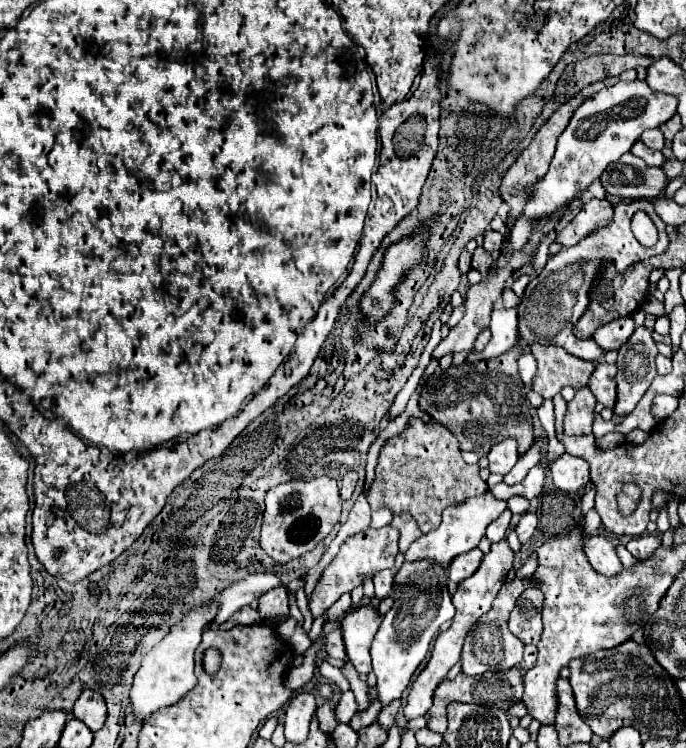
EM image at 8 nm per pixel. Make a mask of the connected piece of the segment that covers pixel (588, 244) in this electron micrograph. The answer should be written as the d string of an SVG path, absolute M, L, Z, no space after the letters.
M634 200L628 204L620 202L614 208L614 218L608 228L602 228L596 234L590 234L586 240L582 240L580 244L576 244L572 248L562 248L556 256L552 256L548 260L542 274L536 276L526 286L526 292L518 304L518 318L520 318L520 344L518 346L522 346L522 344L530 346L530 344L538 342L540 338L554 338L554 344L562 346L572 356L578 356L578 358L590 360L590 362L602 360L604 352L600 350L600 346L596 346L594 340L580 340L572 332L574 324L578 322L578 318L584 314L584 310L588 306L588 292L590 292L590 286L594 284L596 276L600 274L600 268L604 266L604 262L612 260L616 264L616 268L620 272L624 272L634 262L662 254L668 248L668 234L666 234L664 222L660 222L656 226L660 238L654 246L646 248L634 238L634 234L630 230L630 220L638 210L646 212L648 216L654 212L650 200Z

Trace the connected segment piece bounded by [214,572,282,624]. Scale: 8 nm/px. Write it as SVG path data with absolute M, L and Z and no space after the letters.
M262 572L262 574L250 574L244 580L232 584L230 588L222 590L216 600L220 604L218 614L216 614L216 624L226 622L236 610L242 606L248 606L252 600L258 600L264 592L282 586L280 578L274 572Z

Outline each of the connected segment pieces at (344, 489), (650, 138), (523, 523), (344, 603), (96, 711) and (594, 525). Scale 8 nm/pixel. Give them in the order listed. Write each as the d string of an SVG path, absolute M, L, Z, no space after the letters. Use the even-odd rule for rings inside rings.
M351 470L340 481L340 496L343 500L349 500L358 481L358 474Z
M658 128L642 132L640 140L642 140L648 148L652 148L652 150L662 150L662 148L664 148L664 136L662 136L662 132L660 132Z
M526 512L526 514L520 518L520 522L518 522L518 526L516 526L516 534L518 534L518 538L520 538L522 544L526 544L526 542L532 538L532 534L534 534L534 530L536 530L536 522L538 522L538 518L536 518L536 514L532 514L532 512Z
M350 592L342 594L342 598L326 612L326 616L328 616L330 622L338 622L338 618L340 618L344 612L348 612L348 610L350 610Z
M84 688L82 694L80 694L80 698L74 704L72 714L74 714L74 718L82 720L92 732L96 732L106 722L106 704L104 704L104 698L100 698L96 690Z
M592 508L588 514L586 514L586 518L584 518L584 526L582 526L582 534L586 534L586 536L590 536L594 530L598 530L600 528L600 518L598 518L598 512Z

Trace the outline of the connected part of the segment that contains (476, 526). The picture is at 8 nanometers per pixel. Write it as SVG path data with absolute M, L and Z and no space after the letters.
M484 492L484 494L474 496L474 498L468 498L466 502L456 504L456 506L448 506L442 512L440 526L436 530L428 532L428 534L422 534L418 540L412 542L412 546L404 554L406 562L430 560L434 564L440 564L442 568L448 568L452 558L456 558L458 554L464 554L464 552L468 552L468 550L478 546L478 542L484 536L488 524L494 522L504 510L506 510L506 502L504 500L496 500L490 492Z

